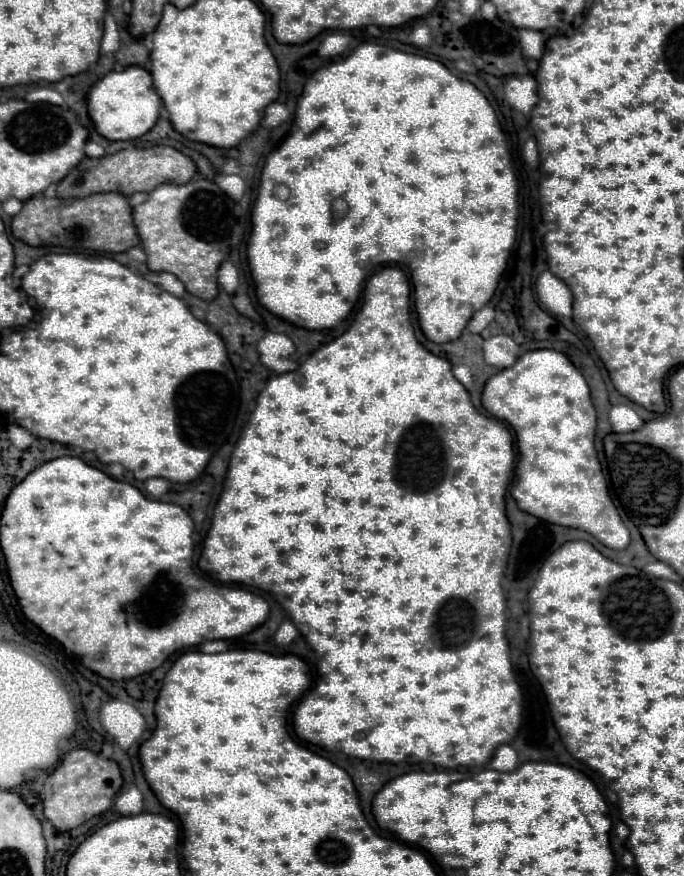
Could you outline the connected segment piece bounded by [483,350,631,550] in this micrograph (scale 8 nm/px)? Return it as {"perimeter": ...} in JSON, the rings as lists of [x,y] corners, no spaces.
{"perimeter":[[[531,350],[525,352],[519,362],[511,368],[497,372],[487,380],[483,388],[483,406],[499,420],[507,422],[517,434],[519,446],[519,462],[515,468],[515,478],[511,484],[511,494],[517,500],[519,508],[547,520],[551,524],[579,528],[593,534],[601,544],[623,550],[629,546],[629,530],[623,524],[611,496],[607,478],[603,474],[597,450],[595,450],[595,428],[597,414],[591,402],[589,386],[583,374],[575,368],[575,364],[557,350]]]}

